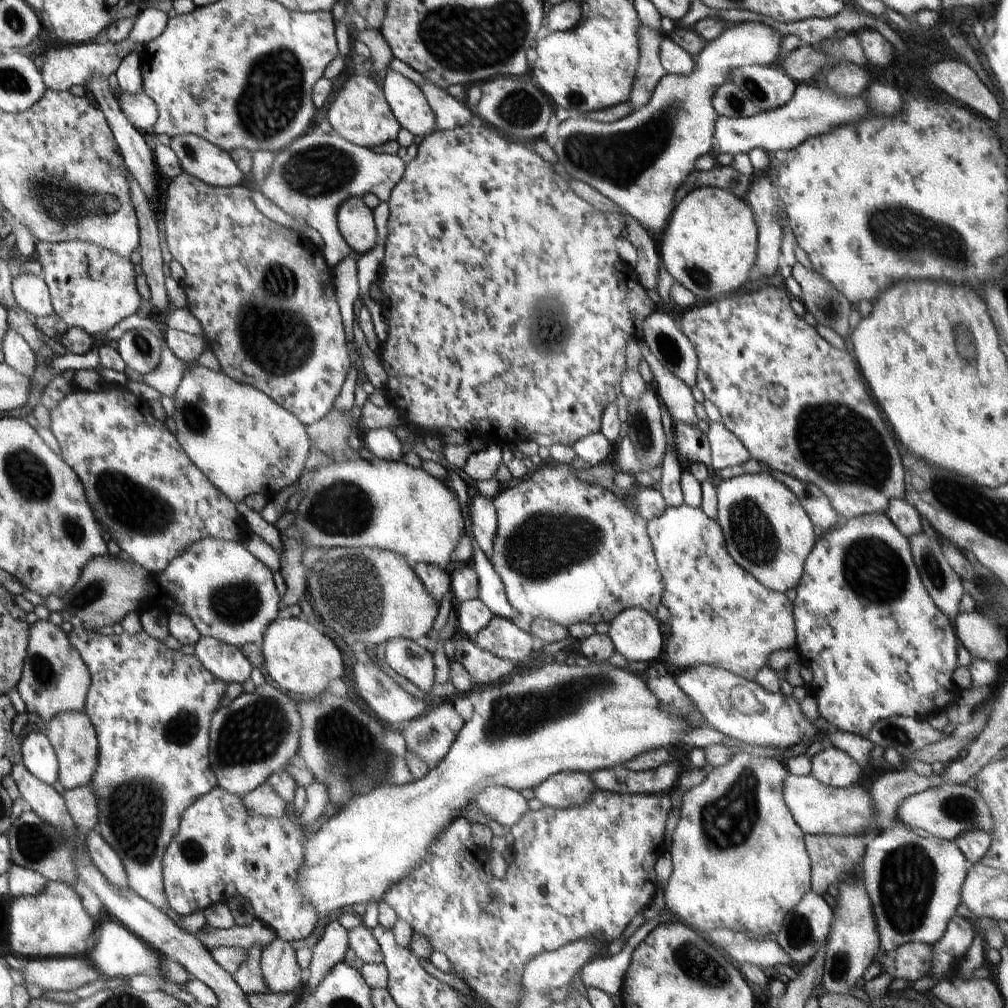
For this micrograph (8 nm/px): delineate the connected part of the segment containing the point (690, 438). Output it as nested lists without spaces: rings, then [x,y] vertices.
[[[675,422],[674,424],[674,452],[678,458],[691,464],[711,465],[711,447],[707,434],[702,434],[696,426]]]

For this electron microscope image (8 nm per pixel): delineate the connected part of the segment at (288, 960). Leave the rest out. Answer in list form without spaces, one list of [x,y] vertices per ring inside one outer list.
[[[279,937],[263,948],[260,969],[271,993],[290,993],[305,976],[295,956],[295,945]]]

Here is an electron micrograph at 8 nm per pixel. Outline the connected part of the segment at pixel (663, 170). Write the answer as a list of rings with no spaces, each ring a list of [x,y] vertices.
[[[741,22],[740,24],[732,23],[732,26],[728,28],[728,30],[724,30],[716,40],[711,41],[706,45],[706,48],[700,52],[700,55],[697,56],[697,69],[692,70],[692,74],[686,76],[678,76],[667,74],[665,75],[655,87],[653,91],[652,97],[650,98],[650,102],[646,104],[646,106],[642,106],[642,108],[638,108],[636,112],[631,112],[629,116],[622,118],[614,123],[600,123],[594,120],[588,120],[585,114],[573,114],[569,117],[565,122],[562,122],[560,126],[558,126],[558,138],[556,138],[556,142],[554,142],[554,146],[552,149],[554,150],[558,163],[562,164],[565,168],[566,172],[575,180],[580,180],[589,186],[592,186],[594,190],[598,190],[600,194],[606,196],[606,198],[610,198],[614,204],[618,204],[618,207],[622,208],[623,212],[630,214],[635,219],[635,222],[639,223],[644,230],[647,231],[647,235],[649,235],[652,239],[656,240],[657,244],[659,242],[659,238],[666,228],[666,224],[668,224],[668,220],[670,219],[670,214],[672,214],[672,210],[674,208],[674,192],[682,186],[682,182],[690,176],[690,174],[695,171],[695,163],[700,156],[704,156],[706,154],[710,154],[712,150],[715,149],[715,139],[714,139],[714,124],[718,119],[718,114],[716,110],[714,110],[712,105],[712,96],[718,85],[722,85],[730,74],[730,70],[734,70],[734,68],[742,68],[748,65],[770,65],[773,66],[775,62],[778,60],[778,56],[781,50],[781,43],[783,37],[772,28],[772,26],[768,26],[768,24],[764,24],[764,22]]]

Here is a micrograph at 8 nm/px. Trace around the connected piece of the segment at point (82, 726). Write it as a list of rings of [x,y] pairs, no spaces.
[[[64,712],[49,720],[44,729],[59,764],[59,780],[65,789],[76,789],[91,784],[98,765],[99,747],[97,734],[94,731],[90,718],[85,712]]]

